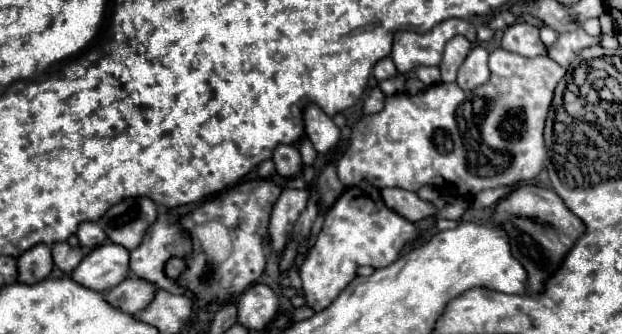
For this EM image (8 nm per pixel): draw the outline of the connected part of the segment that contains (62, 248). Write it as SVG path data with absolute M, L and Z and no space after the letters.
M55 243L51 247L51 255L53 255L53 263L63 273L71 273L79 265L79 261L83 259L81 247L69 247L69 243Z

